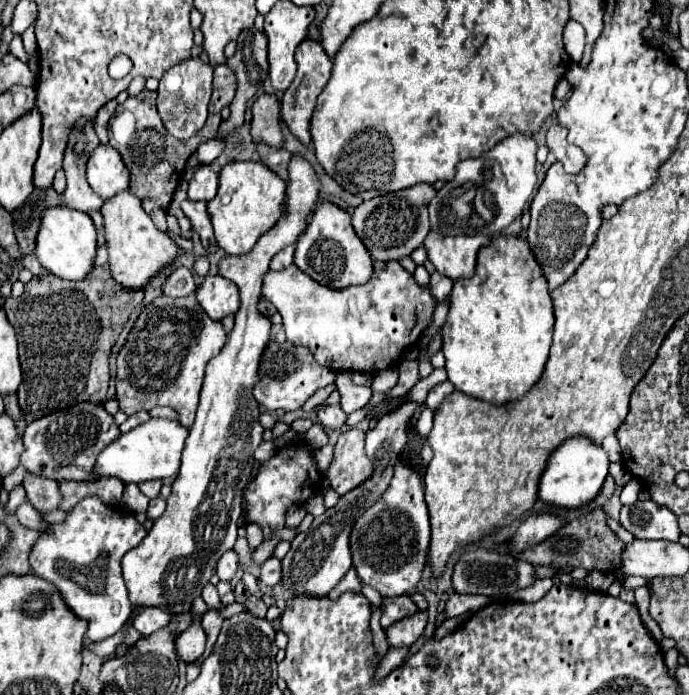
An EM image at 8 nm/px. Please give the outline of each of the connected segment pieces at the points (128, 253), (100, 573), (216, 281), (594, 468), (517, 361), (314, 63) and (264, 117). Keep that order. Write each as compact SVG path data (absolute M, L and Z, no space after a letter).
M130 191L116 195L102 205L104 215L104 229L106 229L106 243L110 251L110 269L112 277L126 289L142 289L152 277L156 277L162 267L172 263L178 253L180 245L166 233L160 231L150 215L146 215L140 199L136 199Z
M88 497L80 501L68 515L68 519L60 525L52 525L50 531L42 533L42 537L36 541L30 553L30 565L34 573L58 587L58 591L64 595L66 605L82 619L88 621L88 641L98 641L106 639L122 629L126 623L126 617L130 617L130 601L128 601L128 591L122 579L122 557L134 549L142 539L146 537L144 527L136 521L132 511L122 509L122 513L110 505L104 505L98 497Z
M208 275L198 287L196 299L214 321L220 321L226 315L234 315L240 307L238 287L222 275Z
M586 437L568 439L550 457L550 463L540 479L538 499L542 503L562 509L580 509L598 497L606 475L608 475L608 457L602 451L602 447L590 445Z
M494 237L490 247L478 253L478 267L472 279L458 279L450 293L450 311L444 325L442 353L446 357L448 381L474 399L506 405L520 401L526 391L540 381L552 345L552 299L542 269L538 267L528 243L518 237Z
M304 39L296 51L296 63L298 63L298 73L282 97L282 117L284 117L284 123L288 125L288 129L308 147L310 145L310 119L314 113L316 97L320 95L320 91L324 89L324 85L330 79L332 59L326 55L326 51L322 49L320 43L316 43L312 39Z
M260 95L252 105L252 137L256 143L282 147L284 135L280 129L280 101L276 95Z

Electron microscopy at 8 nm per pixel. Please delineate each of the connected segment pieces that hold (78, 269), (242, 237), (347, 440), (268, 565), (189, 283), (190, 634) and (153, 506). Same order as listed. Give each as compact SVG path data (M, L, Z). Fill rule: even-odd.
M50 207L42 213L42 225L36 239L36 257L52 275L68 281L82 281L94 269L96 261L96 227L90 215L70 211L68 207Z
M232 161L220 171L218 195L208 203L218 245L228 255L248 253L270 231L284 211L286 181L256 161Z
M348 429L334 445L334 459L326 471L326 479L340 495L358 487L372 475L372 463L364 453L364 433Z
M270 557L270 559L262 565L258 581L262 581L262 583L268 585L268 587L274 587L274 585L278 583L278 579L280 579L280 559Z
M178 267L176 271L170 273L162 291L168 297L188 297L190 293L196 291L196 283L194 283L192 273L186 267Z
M196 615L190 621L188 629L176 639L176 651L180 659L190 663L204 653L204 647L206 647L206 633L202 629L202 615Z
M162 497L152 499L152 501L150 501L150 507L148 507L148 511L146 511L146 517L148 517L150 521L156 521L156 519L162 515L164 509L166 509L166 499L162 499Z

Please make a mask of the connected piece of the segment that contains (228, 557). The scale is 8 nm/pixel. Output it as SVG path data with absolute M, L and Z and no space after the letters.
M226 551L226 555L222 555L216 565L216 575L220 581L232 581L236 569L238 569L238 555L234 551Z

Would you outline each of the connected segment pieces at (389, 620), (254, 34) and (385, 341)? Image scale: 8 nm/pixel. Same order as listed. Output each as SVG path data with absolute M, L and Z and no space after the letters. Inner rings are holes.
M400 595L398 599L384 599L384 607L382 607L382 627L388 629L392 623L412 617L418 613L418 607L412 603L412 599L408 595Z
M254 27L242 31L238 37L238 49L228 59L228 67L236 73L238 87L230 105L230 119L222 123L218 135L226 135L244 123L246 103L262 91L262 83L268 79L268 41L262 31Z
M390 261L386 267L370 277L364 285L344 287L344 289L332 289L326 285L320 285L318 281L310 279L306 273L302 273L296 265L290 265L286 271L268 271L264 279L264 299L270 299L278 313L284 319L284 333L290 343L306 347L318 365L332 369L334 373L340 371L358 371L374 375L378 371L394 367L402 355L406 355L408 349L418 345L424 331L434 321L434 309L436 309L436 297L430 293L430 287L422 287L414 281L414 275L410 275L400 261Z

